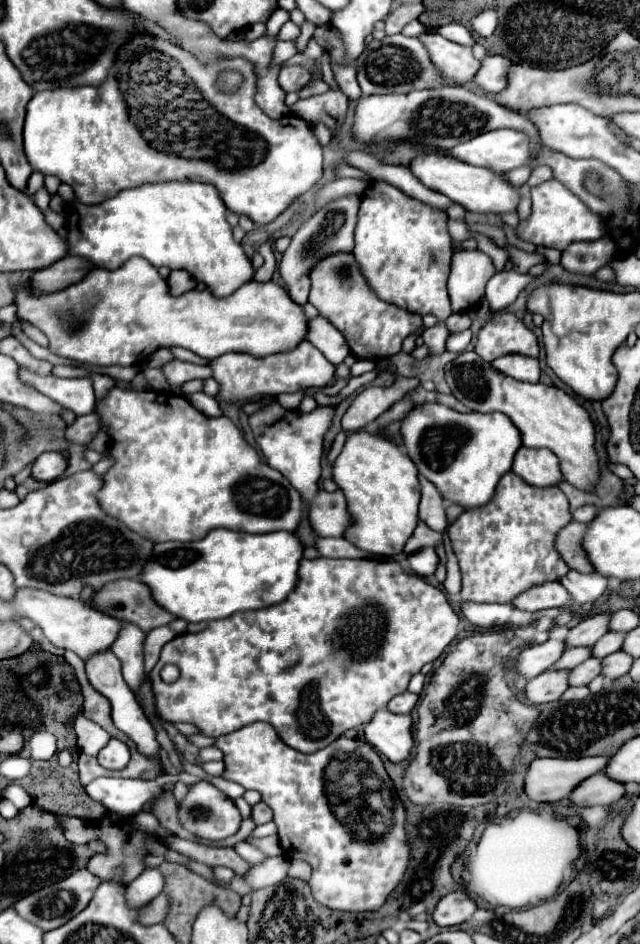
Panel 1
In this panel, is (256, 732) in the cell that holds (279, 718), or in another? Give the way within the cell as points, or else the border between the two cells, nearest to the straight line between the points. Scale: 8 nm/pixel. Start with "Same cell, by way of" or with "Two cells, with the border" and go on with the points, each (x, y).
Two cells, with the border (229, 733), (241, 729), (245, 725), (264, 721), (265, 723), (270, 723), (275, 728), (280, 738), (288, 746)

